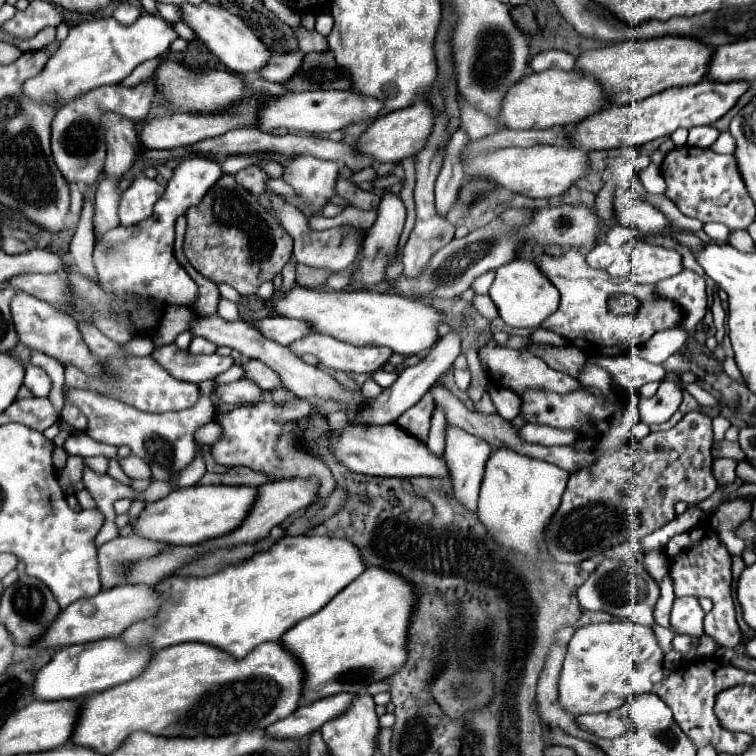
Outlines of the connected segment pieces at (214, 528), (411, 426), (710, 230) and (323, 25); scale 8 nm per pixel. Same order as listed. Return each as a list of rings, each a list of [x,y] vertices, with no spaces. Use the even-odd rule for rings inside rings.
[[[190,486],[176,488],[168,496],[146,504],[146,508],[132,522],[132,532],[154,542],[192,546],[206,540],[228,534],[238,528],[256,498],[256,488],[252,486]]]
[[[424,394],[422,400],[412,406],[410,410],[406,410],[398,420],[396,424],[400,428],[404,428],[406,432],[410,432],[412,436],[416,436],[422,444],[426,444],[428,440],[428,430],[430,430],[430,416],[432,416],[432,410],[434,410],[434,400]]]
[[[710,222],[710,224],[704,224],[702,230],[708,234],[708,238],[710,238],[712,242],[728,242],[728,234],[730,234],[730,230],[728,230],[724,224]]]
[[[318,14],[316,16],[316,30],[322,34],[322,36],[328,36],[330,30],[334,26],[334,20],[332,20],[332,14]]]

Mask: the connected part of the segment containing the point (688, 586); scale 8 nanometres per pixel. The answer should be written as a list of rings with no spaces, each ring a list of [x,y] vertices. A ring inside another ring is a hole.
[[[690,534],[676,536],[664,548],[664,554],[670,558],[670,572],[674,576],[674,594],[676,596],[696,596],[710,598],[714,608],[704,618],[704,634],[708,634],[720,648],[736,648],[742,642],[742,634],[736,622],[734,600],[732,600],[732,570],[730,554],[726,546],[718,542],[694,542]]]

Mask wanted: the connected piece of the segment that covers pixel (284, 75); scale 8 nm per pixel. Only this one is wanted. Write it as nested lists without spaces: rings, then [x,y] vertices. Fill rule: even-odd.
[[[302,50],[298,52],[284,52],[284,54],[274,54],[272,60],[268,62],[268,66],[264,70],[260,70],[258,74],[270,82],[286,82],[290,80],[290,76],[294,76],[294,72],[298,72],[298,68],[302,66],[302,56],[306,56]]]

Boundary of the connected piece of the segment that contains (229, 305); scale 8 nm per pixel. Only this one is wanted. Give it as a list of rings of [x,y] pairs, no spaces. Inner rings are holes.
[[[220,300],[220,304],[218,304],[218,314],[224,318],[224,320],[238,320],[240,319],[240,314],[238,314],[238,308],[236,308],[236,304],[234,302],[230,302],[230,300]]]

